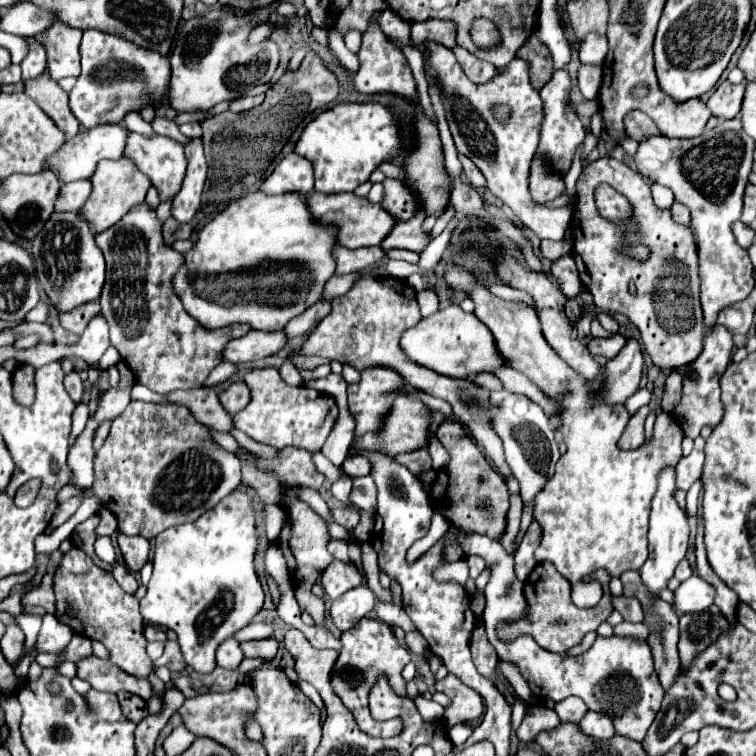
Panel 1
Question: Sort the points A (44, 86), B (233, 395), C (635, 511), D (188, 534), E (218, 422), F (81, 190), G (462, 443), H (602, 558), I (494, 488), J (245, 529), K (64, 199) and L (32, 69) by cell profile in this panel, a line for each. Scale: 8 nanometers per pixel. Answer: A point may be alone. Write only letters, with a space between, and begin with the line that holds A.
A
B
C H
D J
E
F K
G I
L

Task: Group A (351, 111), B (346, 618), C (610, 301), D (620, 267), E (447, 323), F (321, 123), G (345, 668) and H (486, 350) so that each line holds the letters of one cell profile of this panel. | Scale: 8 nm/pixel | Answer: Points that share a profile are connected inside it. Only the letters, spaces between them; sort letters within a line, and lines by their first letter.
A F
B
C D
E H
G

